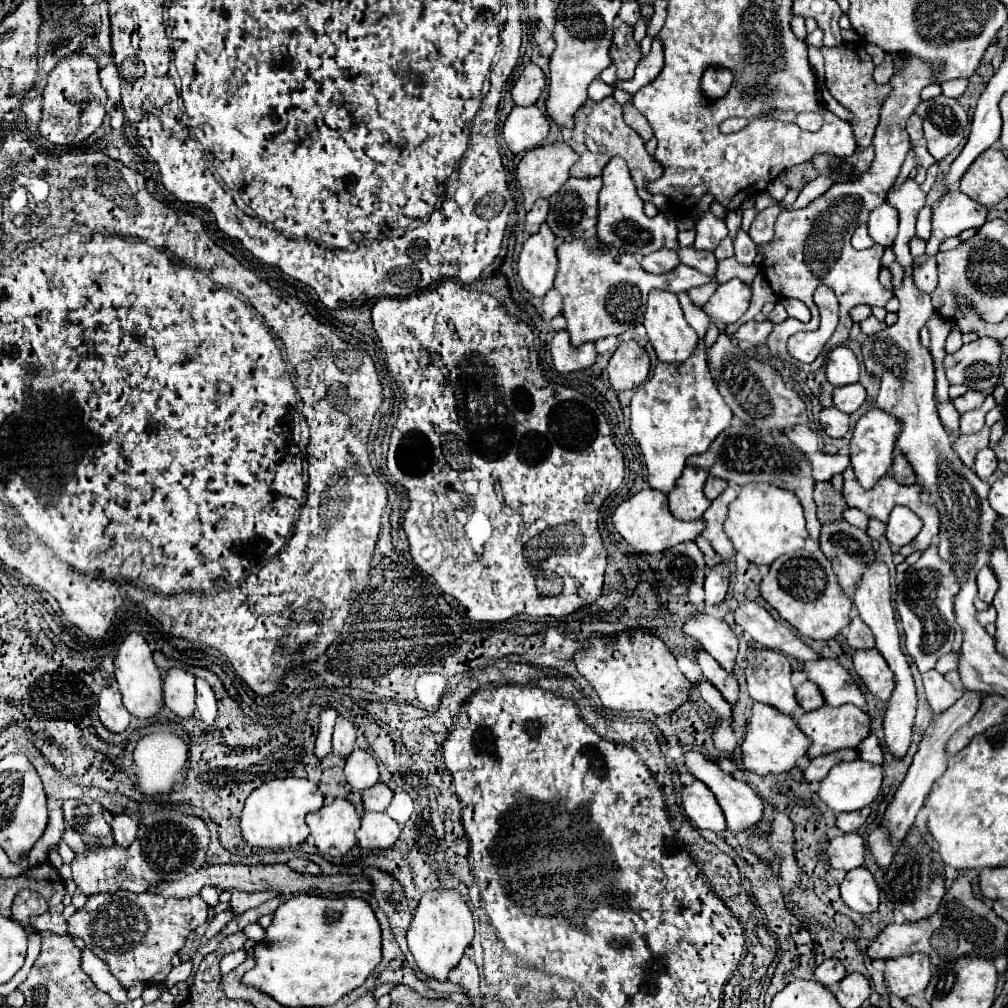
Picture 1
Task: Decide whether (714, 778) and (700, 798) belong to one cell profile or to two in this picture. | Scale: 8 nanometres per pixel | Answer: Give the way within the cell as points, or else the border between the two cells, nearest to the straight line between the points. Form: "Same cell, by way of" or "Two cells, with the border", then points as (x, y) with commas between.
Two cells, with the border (697, 780), (705, 783), (705, 786), (709, 788), (713, 796), (718, 800), (725, 815), (727, 830)

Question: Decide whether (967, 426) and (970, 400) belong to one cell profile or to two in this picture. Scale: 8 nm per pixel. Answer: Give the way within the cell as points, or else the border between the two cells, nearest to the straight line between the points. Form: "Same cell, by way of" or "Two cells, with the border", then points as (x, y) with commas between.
Two cells, with the border (961, 414), (966, 414), (967, 412), (972, 412), (976, 409), (980, 409), (980, 407), (982, 407), (985, 401), (986, 393)

